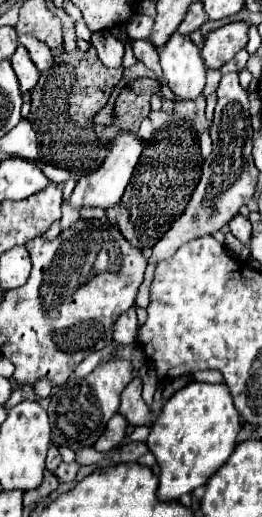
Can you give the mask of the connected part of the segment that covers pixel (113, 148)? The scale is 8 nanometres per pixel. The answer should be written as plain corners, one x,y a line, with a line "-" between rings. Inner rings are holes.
118,131
114,135
114,139
110,139
106,143
106,159
102,161
102,165
88,173
88,175
82,175
68,199
68,203
74,207
74,209
82,209
82,207
100,207
100,209
110,209
114,207
120,199
122,199
122,193
126,189
126,185
130,183
132,179
132,173
140,161
140,155
146,147
146,141
140,139
140,135
136,131

